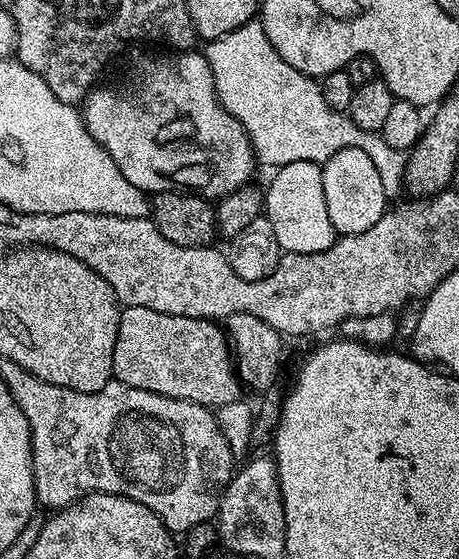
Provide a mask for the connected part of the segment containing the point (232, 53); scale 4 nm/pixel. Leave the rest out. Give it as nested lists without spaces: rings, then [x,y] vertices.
[[[261,21],[240,24],[236,32],[209,39],[205,46],[218,102],[242,125],[250,137],[254,157],[261,165],[263,162],[269,168],[277,168],[296,160],[323,164],[341,149],[355,146],[372,158],[388,196],[403,189],[407,155],[392,148],[381,133],[369,134],[356,128],[349,113],[332,110],[321,95],[319,83],[292,68],[272,48]]]

